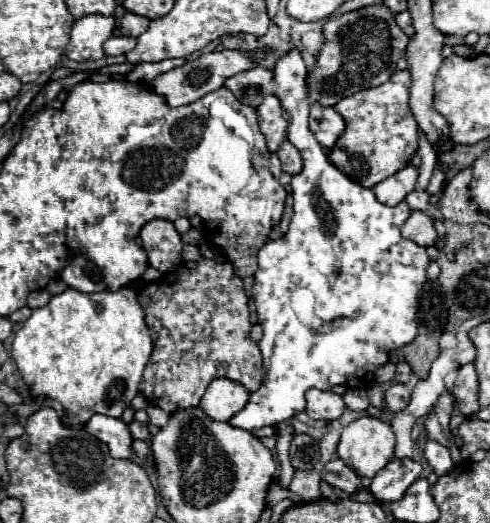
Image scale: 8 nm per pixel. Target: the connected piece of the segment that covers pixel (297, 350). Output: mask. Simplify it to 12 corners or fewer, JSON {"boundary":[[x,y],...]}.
{"boundary":[[300,50],[274,66],[286,236],[258,252],[264,382],[230,420],[368,388],[414,340],[426,248],[406,202],[330,164]]}

